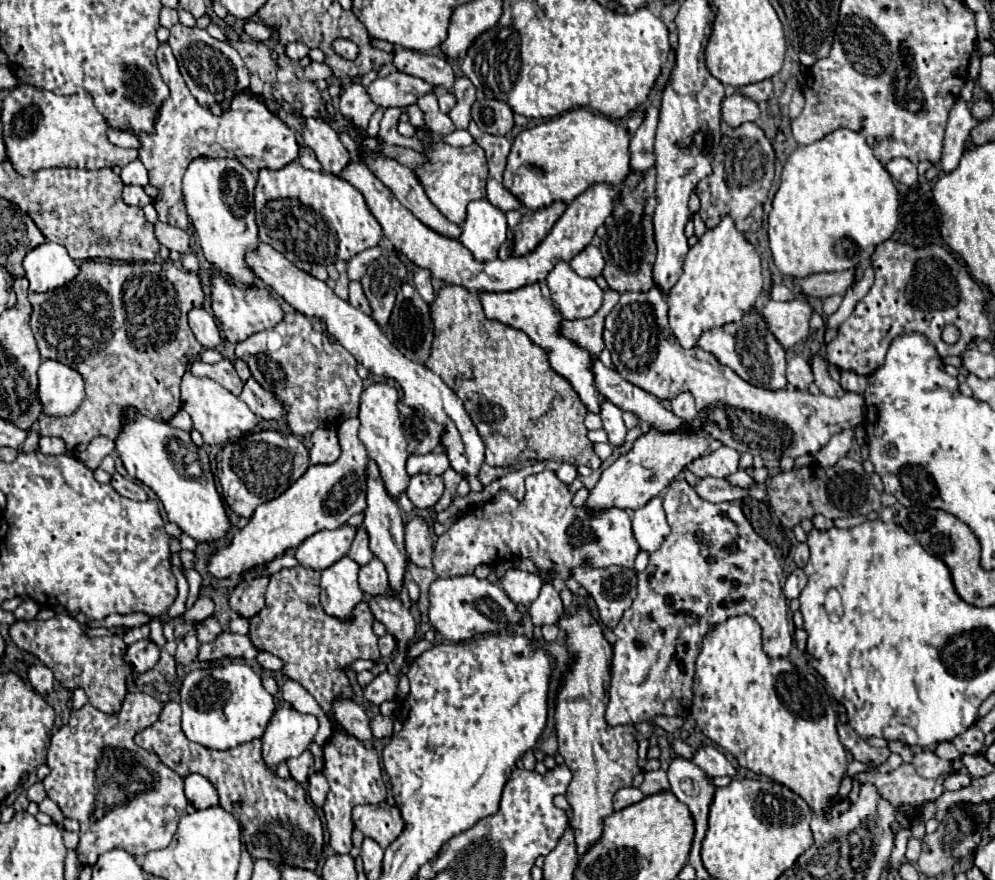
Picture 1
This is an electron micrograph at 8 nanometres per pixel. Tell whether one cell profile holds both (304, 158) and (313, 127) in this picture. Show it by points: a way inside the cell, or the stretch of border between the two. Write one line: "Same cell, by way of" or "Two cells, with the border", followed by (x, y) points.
Two cells, with the border (301, 136), (303, 138), (303, 143), (307, 147), (309, 147), (311, 151), (314, 151), (314, 154), (316, 155), (318, 162), (320, 162), (325, 172)

